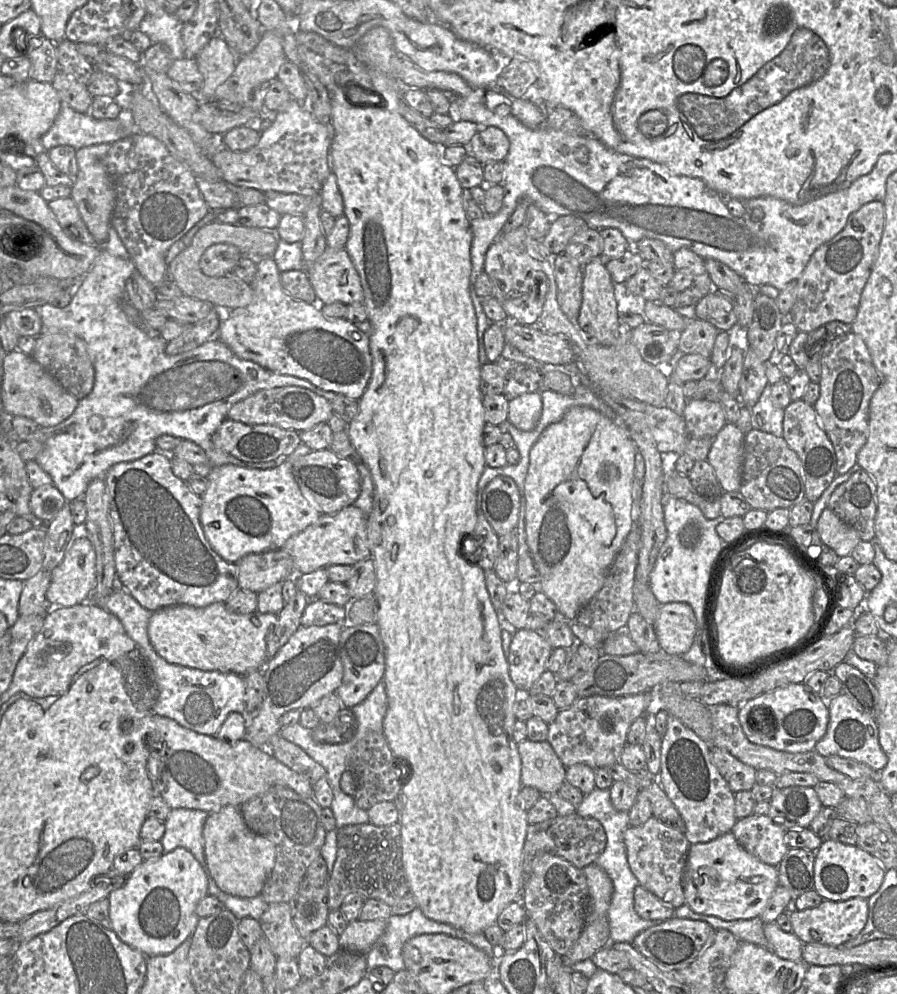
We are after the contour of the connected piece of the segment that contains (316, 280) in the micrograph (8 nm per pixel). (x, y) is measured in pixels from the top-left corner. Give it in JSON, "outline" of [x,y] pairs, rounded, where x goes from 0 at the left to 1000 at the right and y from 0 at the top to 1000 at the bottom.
{"outline":[[[363,248],[351,264],[340,267],[340,274],[357,306],[405,305],[401,278],[386,249]]]}

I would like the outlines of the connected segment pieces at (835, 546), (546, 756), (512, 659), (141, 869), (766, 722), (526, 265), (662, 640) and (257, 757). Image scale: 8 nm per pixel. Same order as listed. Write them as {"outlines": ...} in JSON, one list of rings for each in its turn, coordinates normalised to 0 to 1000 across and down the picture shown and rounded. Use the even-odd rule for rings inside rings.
{"outlines":[[[[923,510],[918,513],[912,523],[911,535],[915,544],[936,561],[949,558],[952,551],[961,544],[957,535]]],[[[585,743],[576,747],[581,762],[581,789],[598,793],[604,800],[622,797],[631,785],[631,772],[614,748]]],[[[577,633],[566,659],[567,678],[575,692],[588,697],[610,674],[615,651],[595,634]]],[[[198,852],[174,864],[159,865],[139,889],[122,899],[120,925],[129,941],[163,963],[185,961],[215,941],[223,925],[219,912],[231,900],[232,885],[224,869],[211,855]]],[[[883,687],[836,703],[824,711],[823,722],[826,731],[836,746],[870,756],[896,758],[907,755],[909,749],[921,738],[925,719],[923,708],[920,703],[906,696],[897,687]],[[842,713],[852,713],[856,718],[848,727],[843,727],[843,730],[838,727],[836,728],[838,714]]],[[[553,241],[543,252],[540,273],[550,287],[550,298],[556,303],[566,318],[566,323],[583,327],[596,327],[602,320],[612,284],[603,266],[575,248],[562,247]]],[[[759,606],[736,609],[728,630],[736,653],[754,660],[768,655],[777,637],[776,620],[771,611]]],[[[169,717],[168,733],[161,746],[166,757],[164,777],[173,801],[181,802],[190,814],[207,813],[234,819],[254,810],[268,811],[305,791],[323,793],[338,802],[349,801],[349,791],[341,783],[276,744],[254,748]]]]}

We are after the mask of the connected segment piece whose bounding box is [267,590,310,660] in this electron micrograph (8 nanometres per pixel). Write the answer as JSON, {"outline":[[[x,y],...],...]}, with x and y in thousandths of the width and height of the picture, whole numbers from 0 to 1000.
{"outline":[[[332,594],[327,603],[318,607],[317,612],[309,619],[310,627],[299,639],[298,664],[305,661],[336,630],[336,620],[344,604],[337,595]]]}

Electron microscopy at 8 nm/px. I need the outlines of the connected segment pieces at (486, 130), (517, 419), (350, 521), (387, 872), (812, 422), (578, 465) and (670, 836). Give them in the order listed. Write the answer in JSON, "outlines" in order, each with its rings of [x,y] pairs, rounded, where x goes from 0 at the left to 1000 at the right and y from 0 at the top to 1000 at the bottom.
{"outlines":[[[[535,128],[522,144],[523,153],[537,165],[561,162],[567,152],[565,136],[555,128]]],[[[602,394],[584,395],[566,406],[566,424],[581,434],[592,434],[600,427],[604,415]]],[[[394,507],[370,518],[359,517],[341,532],[324,539],[314,552],[326,560],[330,579],[368,568],[395,568],[400,564],[414,562],[409,520]]],[[[415,828],[386,830],[376,837],[376,862],[366,886],[368,916],[379,913],[391,900],[421,904],[435,912],[457,897],[448,868],[447,829],[419,831]]],[[[883,403],[874,411],[872,441],[891,460],[896,472],[897,501],[909,506],[933,479],[930,450],[912,422],[906,407]]],[[[641,408],[634,411],[624,424],[610,429],[591,453],[590,471],[584,488],[588,547],[602,577],[601,594],[609,598],[619,608],[625,622],[632,625],[641,625],[647,614],[672,591],[677,575],[705,532],[705,487],[709,452],[710,450],[706,443],[687,424],[679,422],[658,409]]],[[[727,821],[713,831],[701,832],[696,837],[696,848],[701,872],[712,890],[750,913],[760,912],[764,909],[763,875],[770,851],[764,839]]]]}

